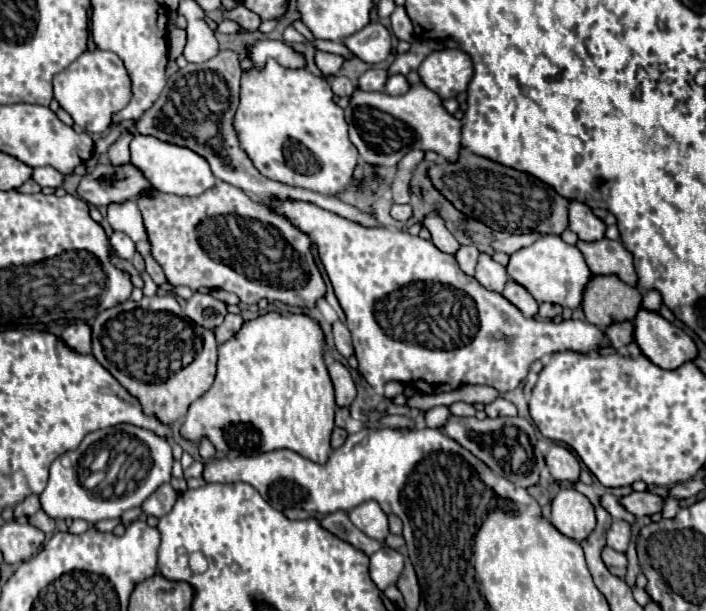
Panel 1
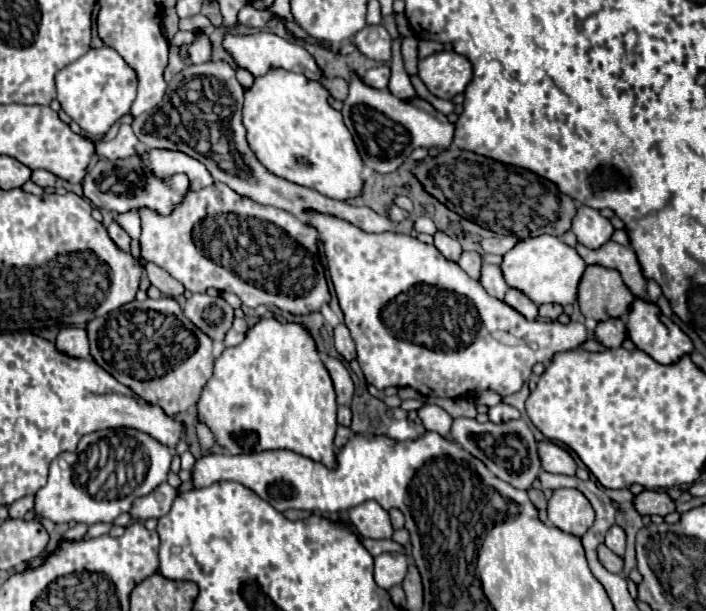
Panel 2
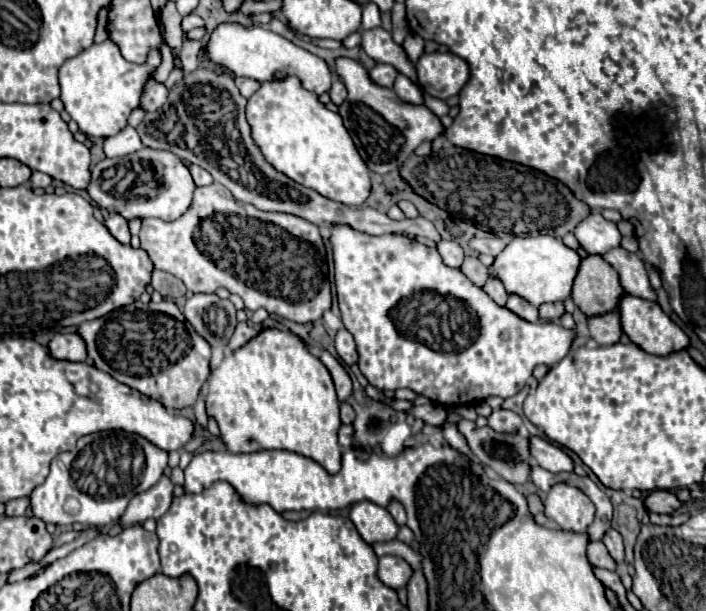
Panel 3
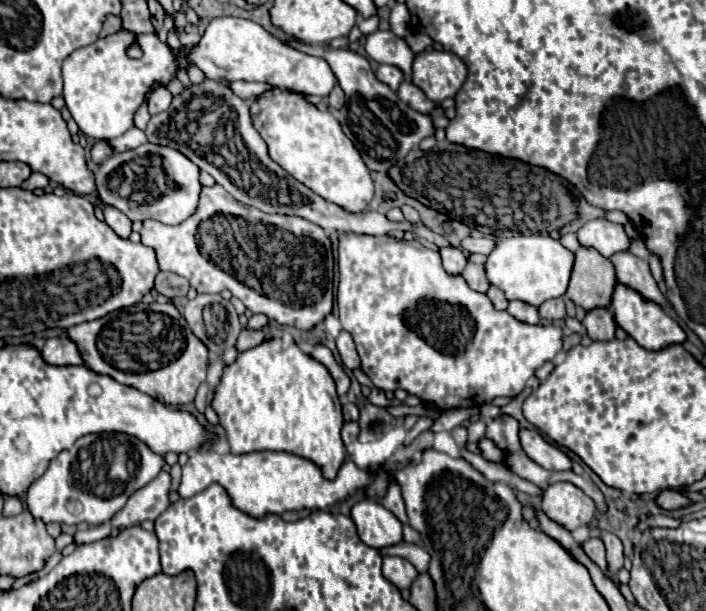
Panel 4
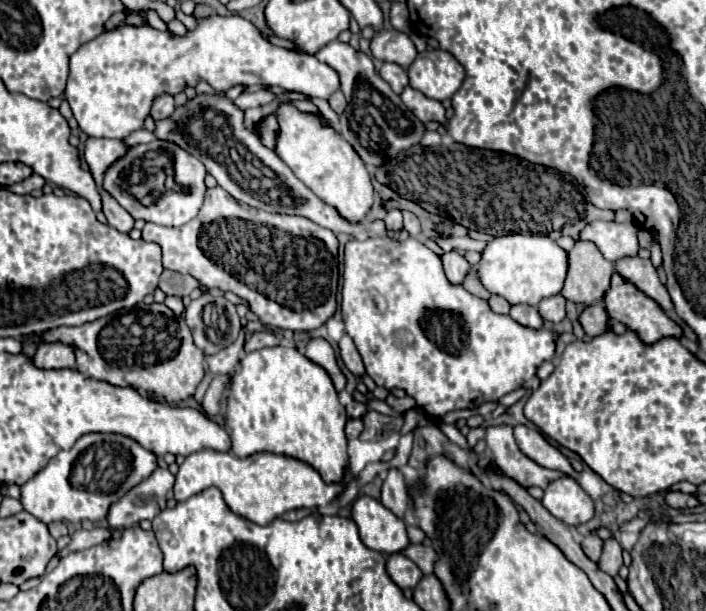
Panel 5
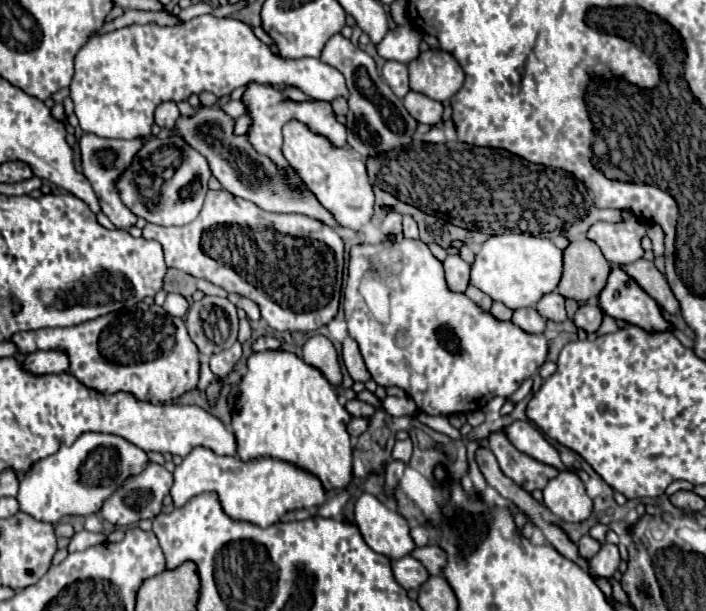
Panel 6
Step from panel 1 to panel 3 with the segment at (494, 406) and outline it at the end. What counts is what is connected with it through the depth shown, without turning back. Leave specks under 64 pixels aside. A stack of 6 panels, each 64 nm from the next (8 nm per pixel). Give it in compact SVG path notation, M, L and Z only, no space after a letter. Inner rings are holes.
M498 408L498 410L494 410L494 412L488 416L488 426L494 428L496 432L512 432L512 430L516 430L520 424L522 424L522 418L520 418L516 412L512 412L512 410Z

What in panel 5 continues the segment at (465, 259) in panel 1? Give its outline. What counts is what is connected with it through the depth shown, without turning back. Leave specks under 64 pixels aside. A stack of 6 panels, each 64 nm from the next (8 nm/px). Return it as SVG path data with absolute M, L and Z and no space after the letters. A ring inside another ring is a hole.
M472 268L472 270L468 272L468 276L464 278L464 288L466 288L470 294L478 296L478 298L484 298L484 300L490 298L490 292L480 284L480 276L476 276L476 268Z

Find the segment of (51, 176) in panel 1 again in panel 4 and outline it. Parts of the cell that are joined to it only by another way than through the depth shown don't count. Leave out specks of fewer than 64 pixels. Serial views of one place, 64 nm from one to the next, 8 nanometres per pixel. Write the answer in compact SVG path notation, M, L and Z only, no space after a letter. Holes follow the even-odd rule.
M32 172L32 176L22 184L22 188L28 188L28 190L36 190L36 188L46 188L48 186L48 178L40 172Z

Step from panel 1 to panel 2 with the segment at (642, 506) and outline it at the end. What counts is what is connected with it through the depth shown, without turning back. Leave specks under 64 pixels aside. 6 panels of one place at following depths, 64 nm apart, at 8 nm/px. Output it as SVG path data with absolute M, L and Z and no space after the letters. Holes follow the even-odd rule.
M656 490L640 492L638 496L634 496L632 504L640 516L652 516L652 514L666 516L668 512L674 510L674 502L664 492L656 492Z

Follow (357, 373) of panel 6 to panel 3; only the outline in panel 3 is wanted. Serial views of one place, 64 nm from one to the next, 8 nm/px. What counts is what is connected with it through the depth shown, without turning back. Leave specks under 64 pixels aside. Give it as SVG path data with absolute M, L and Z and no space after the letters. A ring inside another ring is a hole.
M340 328L336 332L336 352L338 356L346 362L346 364L354 364L358 360L358 354L356 354L356 342L352 338L352 334L346 330L346 328Z

